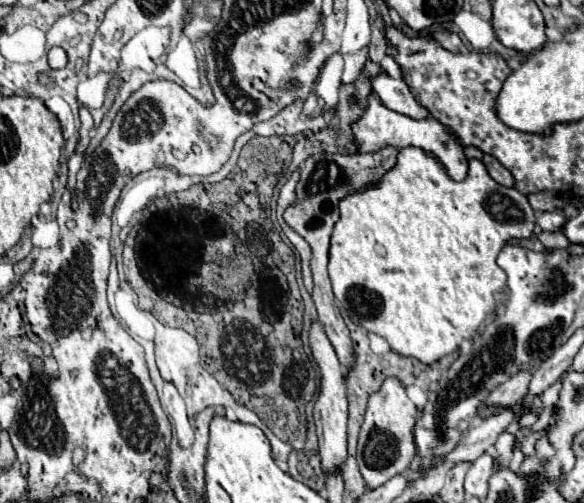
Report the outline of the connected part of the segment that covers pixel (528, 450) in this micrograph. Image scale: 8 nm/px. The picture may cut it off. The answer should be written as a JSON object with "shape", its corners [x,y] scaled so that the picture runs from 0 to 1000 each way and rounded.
{"shape":[[[947,845],[926,853],[926,857],[913,857],[909,849],[889,849],[889,857],[882,861],[882,893],[892,893],[899,909],[916,905],[916,881],[920,881],[920,873],[933,869],[943,857],[943,849]]]}

